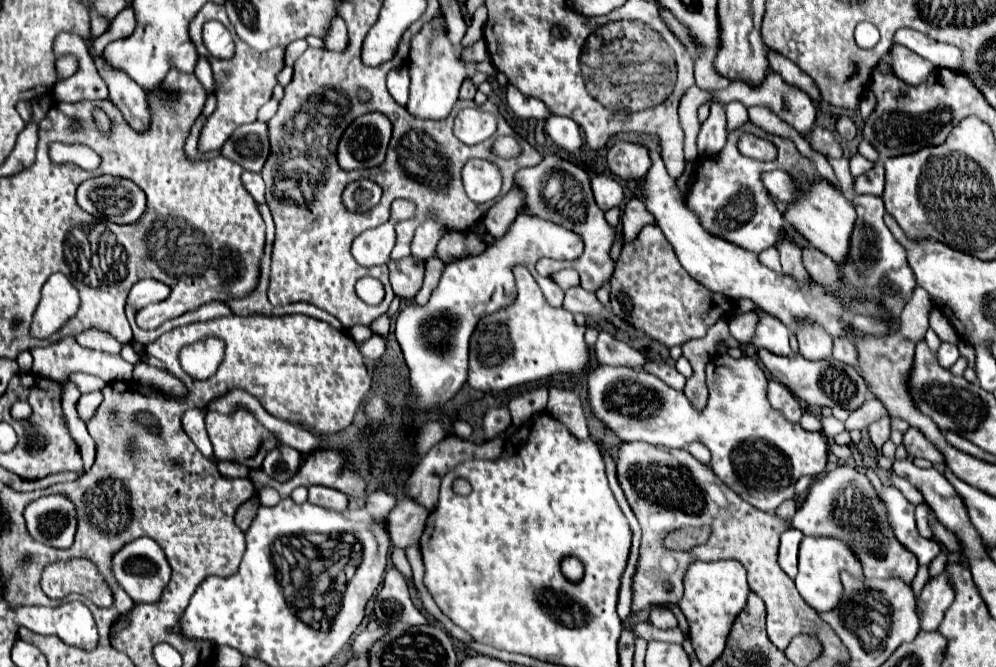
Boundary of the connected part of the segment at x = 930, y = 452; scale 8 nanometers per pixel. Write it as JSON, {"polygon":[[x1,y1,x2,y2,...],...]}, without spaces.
{"polygon":[[908,428,908,430,904,432,902,444,906,446,908,456,914,456,914,458,926,458,926,460,930,460,932,464,944,462,942,454,936,450,936,446,932,446,932,444,922,436,922,432,916,430,916,428]]}

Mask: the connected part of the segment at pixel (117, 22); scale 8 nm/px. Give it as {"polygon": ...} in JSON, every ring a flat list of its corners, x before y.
{"polygon":[[128,6,128,8,124,8,124,10,112,20,112,26,106,30,106,34,100,36,100,40,94,44,94,48,96,48,98,52,102,52,102,48,104,48,108,42,112,42,112,40,116,40,116,38,130,36,130,34,134,32,134,26,136,26,136,14,134,14,134,8]]}

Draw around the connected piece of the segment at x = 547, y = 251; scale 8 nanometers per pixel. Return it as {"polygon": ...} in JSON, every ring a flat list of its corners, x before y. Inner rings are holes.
{"polygon":[[520,210,506,234,488,244,484,252,446,264,440,284,432,292,428,304,420,306,410,302,398,312,396,318,394,334,410,370,414,408,418,406,416,412,430,412,434,406,454,398,454,394,464,386,468,372,468,340,478,320,486,314,506,308,516,300,516,284,512,276,514,266,526,266,532,276,536,276,536,282,542,288,548,304,562,306,564,292,552,282,552,278,542,278,534,270,534,264,542,256,572,260,580,256,582,248,584,244,580,236,576,236,572,230,552,224,552,220,532,216,528,210]]}

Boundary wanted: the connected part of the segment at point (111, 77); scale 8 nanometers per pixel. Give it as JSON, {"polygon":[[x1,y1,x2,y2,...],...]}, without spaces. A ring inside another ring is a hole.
{"polygon":[[94,54,92,60,96,64,100,78,106,82,110,90,110,100,120,108,126,122,136,130,148,128,150,114,148,114,144,90,132,78,124,76,124,72,116,72,116,68,108,68,108,64,104,64,102,54]]}

